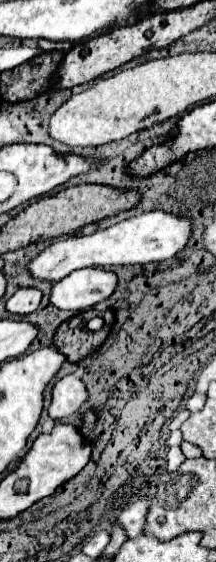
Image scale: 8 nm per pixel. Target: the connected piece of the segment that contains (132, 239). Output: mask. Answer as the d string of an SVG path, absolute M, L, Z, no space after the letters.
M154 210L140 214L136 218L122 220L110 228L96 230L90 236L72 236L66 240L56 240L48 244L36 258L26 264L26 270L36 280L58 282L74 270L80 268L108 268L108 266L122 266L122 264L146 264L146 262L162 262L178 252L182 252L188 244L192 230L192 222L188 218L180 218L168 214L164 210Z

